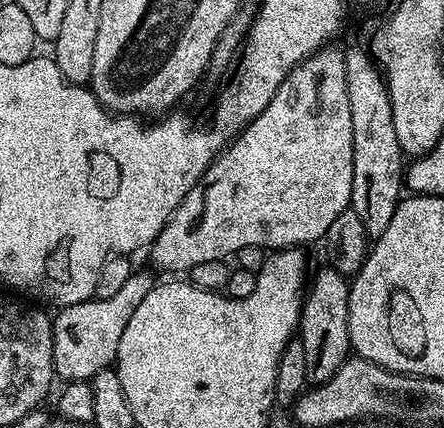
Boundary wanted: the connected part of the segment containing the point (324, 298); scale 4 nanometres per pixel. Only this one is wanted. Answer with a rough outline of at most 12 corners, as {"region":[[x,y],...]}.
{"region":[[310,275],[297,337],[307,381],[328,382],[352,353],[348,279]]}

